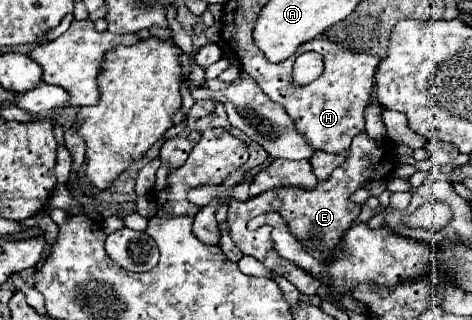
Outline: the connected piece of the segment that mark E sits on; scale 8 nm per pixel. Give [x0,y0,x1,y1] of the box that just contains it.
[228,132,396,294]

